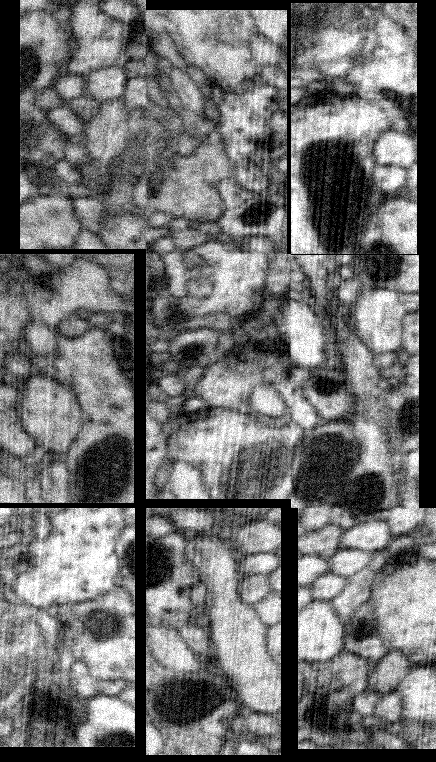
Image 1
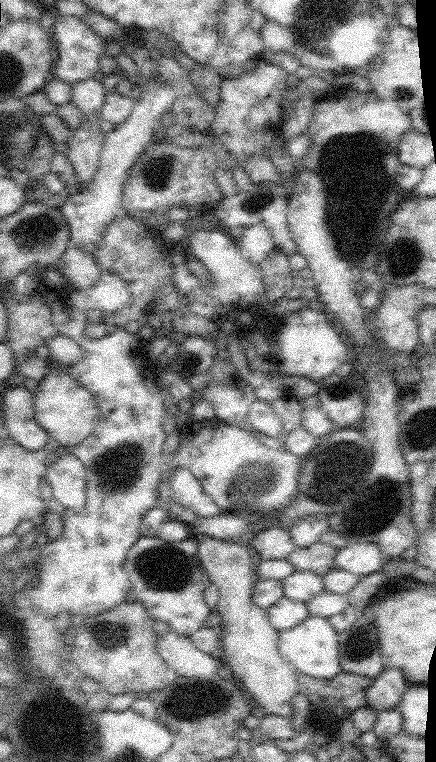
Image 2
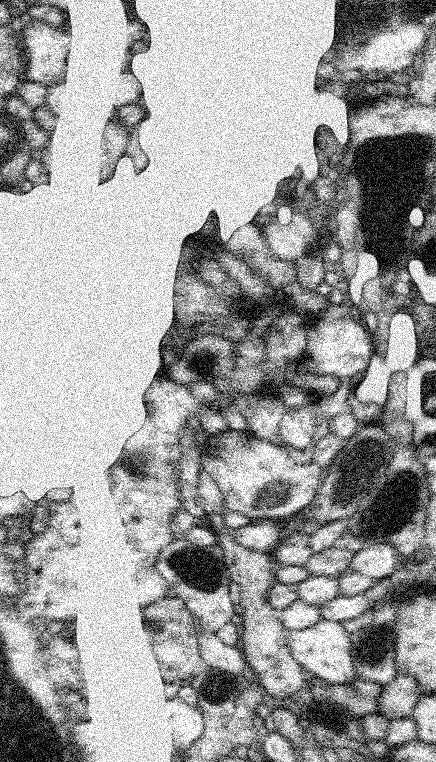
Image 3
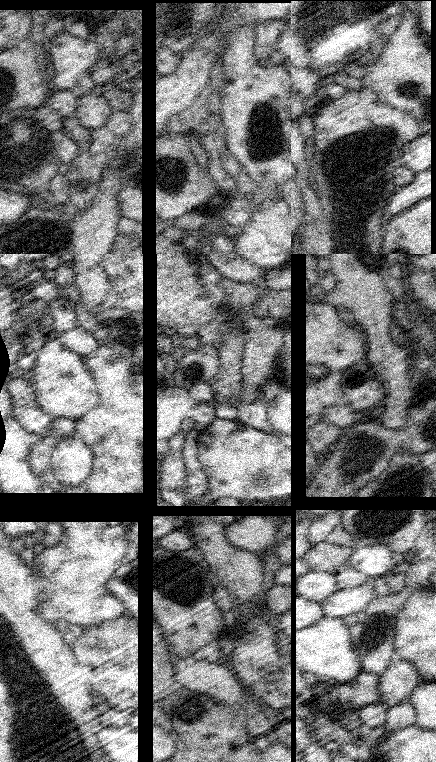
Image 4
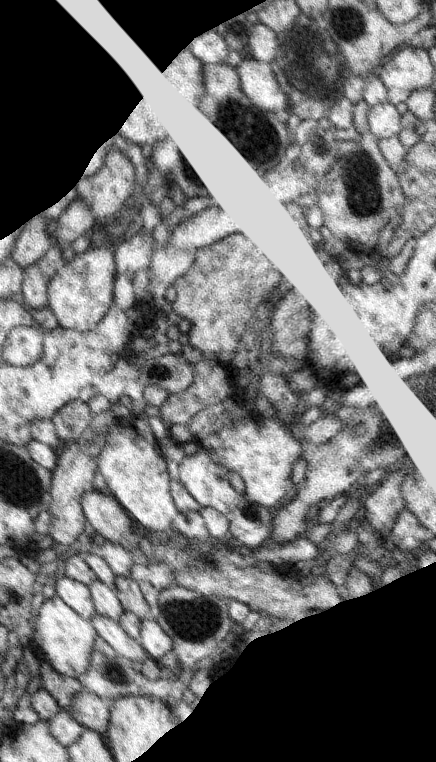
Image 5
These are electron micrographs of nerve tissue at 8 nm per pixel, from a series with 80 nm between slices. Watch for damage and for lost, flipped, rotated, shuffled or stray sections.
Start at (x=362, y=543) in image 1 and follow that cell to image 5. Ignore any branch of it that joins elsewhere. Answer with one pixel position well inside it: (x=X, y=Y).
(x=154, y=640)

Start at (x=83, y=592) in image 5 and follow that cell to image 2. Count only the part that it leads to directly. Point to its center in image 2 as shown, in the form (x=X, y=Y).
(x=286, y=614)

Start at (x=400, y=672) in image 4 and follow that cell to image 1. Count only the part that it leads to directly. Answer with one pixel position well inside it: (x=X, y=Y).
(x=393, y=668)

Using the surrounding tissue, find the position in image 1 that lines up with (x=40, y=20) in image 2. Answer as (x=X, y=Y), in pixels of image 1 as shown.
(x=55, y=17)

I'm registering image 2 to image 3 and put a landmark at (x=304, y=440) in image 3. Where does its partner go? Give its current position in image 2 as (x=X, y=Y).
(x=278, y=431)

